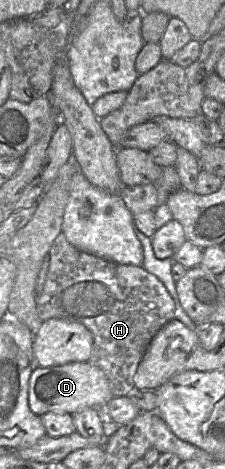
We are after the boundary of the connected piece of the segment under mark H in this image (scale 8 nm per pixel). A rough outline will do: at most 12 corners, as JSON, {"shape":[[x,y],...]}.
{"shape":[[50,248],[36,310],[83,324],[114,397],[174,300],[143,267]]}

